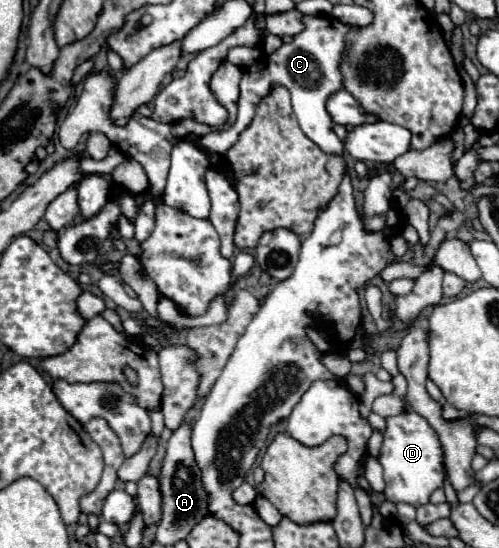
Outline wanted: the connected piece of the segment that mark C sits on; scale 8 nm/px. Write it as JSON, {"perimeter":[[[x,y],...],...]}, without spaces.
{"perimeter":[[[303,16],[303,30],[293,36],[293,42],[281,44],[273,54],[263,56],[257,64],[243,70],[239,84],[239,114],[237,122],[225,132],[211,132],[203,136],[203,146],[213,152],[227,152],[239,138],[239,134],[249,126],[255,116],[255,108],[261,98],[267,94],[271,84],[283,84],[291,92],[293,112],[299,120],[301,130],[327,154],[343,154],[343,142],[333,132],[333,120],[327,114],[325,102],[327,98],[343,88],[343,76],[339,72],[339,60],[345,46],[345,34],[349,26],[339,22],[337,18],[327,16]]]}

